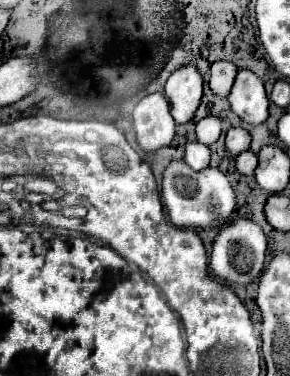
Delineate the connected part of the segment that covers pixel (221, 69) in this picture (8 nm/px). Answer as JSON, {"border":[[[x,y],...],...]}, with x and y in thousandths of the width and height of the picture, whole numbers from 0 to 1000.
{"border":[[[772,160],[738,165],[724,176],[724,234],[731,234],[731,245],[752,255],[786,255],[800,223],[807,223],[814,191],[821,191],[821,181],[800,165],[772,165]]]}

